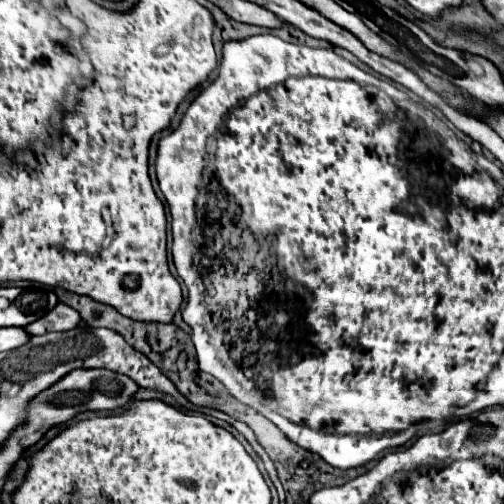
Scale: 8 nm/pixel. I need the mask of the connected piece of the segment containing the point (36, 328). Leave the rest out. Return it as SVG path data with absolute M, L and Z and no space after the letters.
M58 304L46 316L42 316L34 324L26 326L26 332L30 332L32 336L46 334L46 332L66 332L66 330L76 328L80 320L82 318L78 316L78 312L74 312L74 308L70 308L68 304Z

